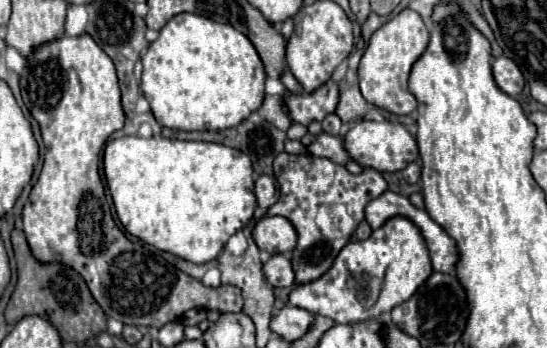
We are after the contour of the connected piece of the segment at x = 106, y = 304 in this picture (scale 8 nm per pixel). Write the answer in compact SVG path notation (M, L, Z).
M65 34L61 38L37 46L25 60L25 68L21 72L19 84L21 84L23 102L33 114L33 118L39 122L41 136L47 148L39 180L31 188L29 200L23 208L23 230L35 258L41 262L61 260L63 264L75 268L85 278L93 298L105 310L105 314L123 324L163 328L169 322L181 320L183 314L191 308L241 312L243 300L241 300L241 290L237 290L237 286L229 286L229 284L221 284L217 288L203 286L199 280L187 276L185 272L169 264L159 252L155 254L151 246L147 250L141 244L141 252L139 252L139 244L135 242L133 246L133 242L113 222L109 204L105 200L105 190L99 178L99 156L107 138L123 128L125 114L121 108L121 90L117 82L115 64L97 46L97 42L89 38L89 34L81 34L81 36Z

